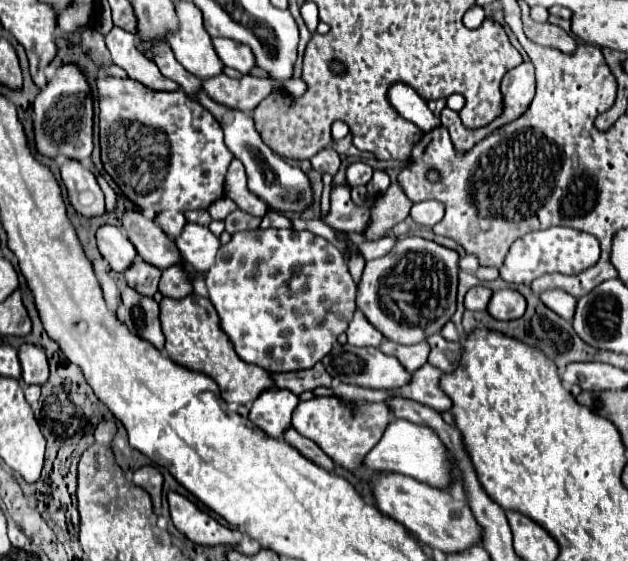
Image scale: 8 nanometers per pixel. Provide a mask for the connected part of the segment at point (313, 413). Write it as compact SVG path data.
M313 398L313 400L301 400L299 406L293 412L291 426L301 432L301 436L313 440L335 464L341 464L345 470L353 472L357 478L365 478L361 460L365 454L381 440L387 424L391 422L391 410L385 404L373 404L369 406L357 404L355 412L345 408L337 398Z

